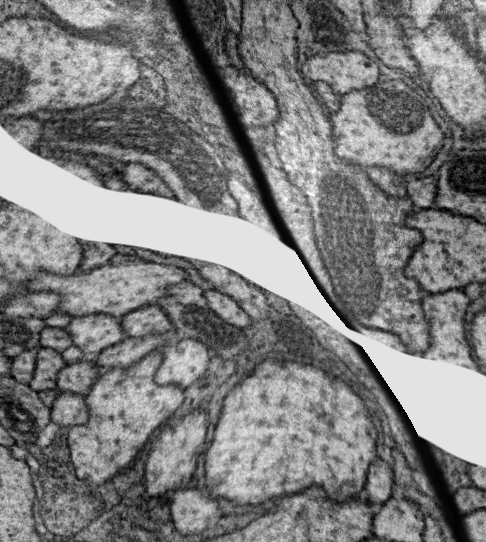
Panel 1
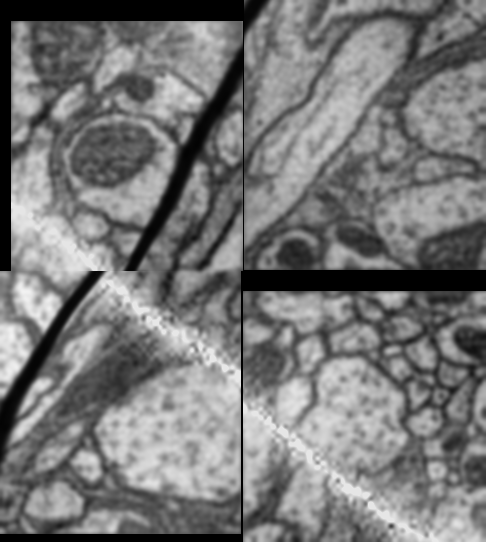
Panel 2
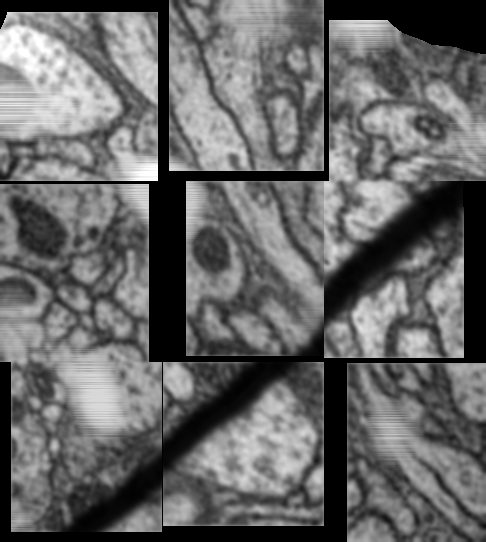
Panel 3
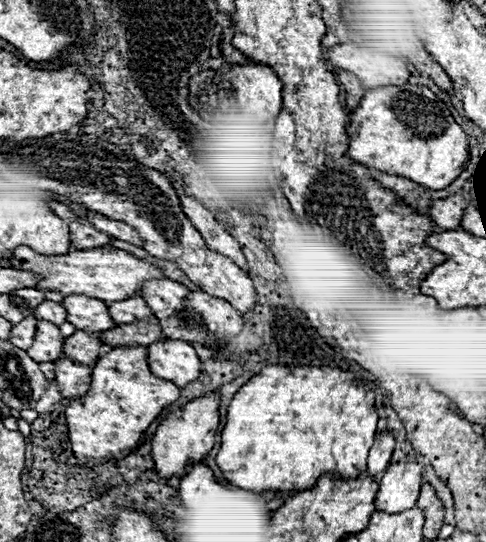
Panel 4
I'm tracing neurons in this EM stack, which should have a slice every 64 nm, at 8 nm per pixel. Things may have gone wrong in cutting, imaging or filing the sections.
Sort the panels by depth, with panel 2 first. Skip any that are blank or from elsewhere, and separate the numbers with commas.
2, 3, 1, 4

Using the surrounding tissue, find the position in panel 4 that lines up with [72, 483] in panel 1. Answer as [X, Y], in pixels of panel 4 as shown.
[70, 457]

